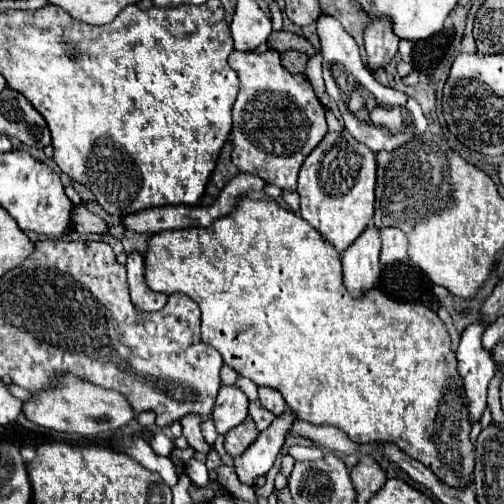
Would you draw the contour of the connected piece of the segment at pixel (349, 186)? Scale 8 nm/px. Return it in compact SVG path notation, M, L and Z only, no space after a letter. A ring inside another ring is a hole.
M346 129L342 133L328 133L300 169L300 215L336 247L338 253L344 253L370 225L374 215L374 179L374 153L350 137Z

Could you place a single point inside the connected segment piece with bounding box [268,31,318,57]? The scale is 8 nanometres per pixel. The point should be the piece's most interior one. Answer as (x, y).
(282, 40)

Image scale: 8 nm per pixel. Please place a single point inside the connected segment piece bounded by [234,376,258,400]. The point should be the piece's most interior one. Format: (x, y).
(251, 391)

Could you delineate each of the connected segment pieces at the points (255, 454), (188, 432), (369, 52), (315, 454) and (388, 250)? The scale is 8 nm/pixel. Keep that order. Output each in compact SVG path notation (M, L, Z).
M286 411L284 415L278 415L274 423L264 431L260 431L256 441L240 457L234 459L234 469L242 483L254 485L254 479L258 475L268 473L268 469L274 465L276 455L280 453L286 441L286 435L294 425L294 419L296 419L294 411Z
M184 415L184 417L180 419L180 425L182 425L182 435L188 439L190 447L194 447L194 449L200 451L200 453L208 453L210 447L208 447L208 443L204 441L202 431L200 431L202 421L204 421L204 419L202 419L200 415Z
M370 19L370 25L364 31L366 43L366 67L374 73L384 69L398 51L398 37L390 33L390 23L378 23L378 19Z
M290 447L288 449L288 453L296 459L296 461L300 461L300 459L320 459L320 457L324 457L324 451L320 449L320 447Z
M380 229L382 239L382 251L380 251L380 263L389 265L402 262L407 259L408 240L406 235L398 229Z

